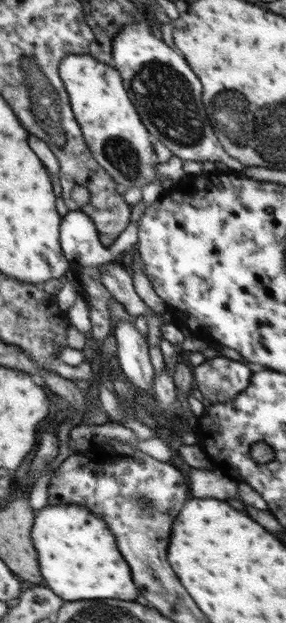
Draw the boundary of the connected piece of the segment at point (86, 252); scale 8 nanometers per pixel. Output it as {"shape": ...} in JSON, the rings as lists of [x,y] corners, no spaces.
{"shape":[[[69,210],[61,219],[60,246],[69,263],[75,261],[82,267],[95,267],[122,257],[119,253],[111,253],[111,249],[101,243],[89,218],[81,210]]]}

